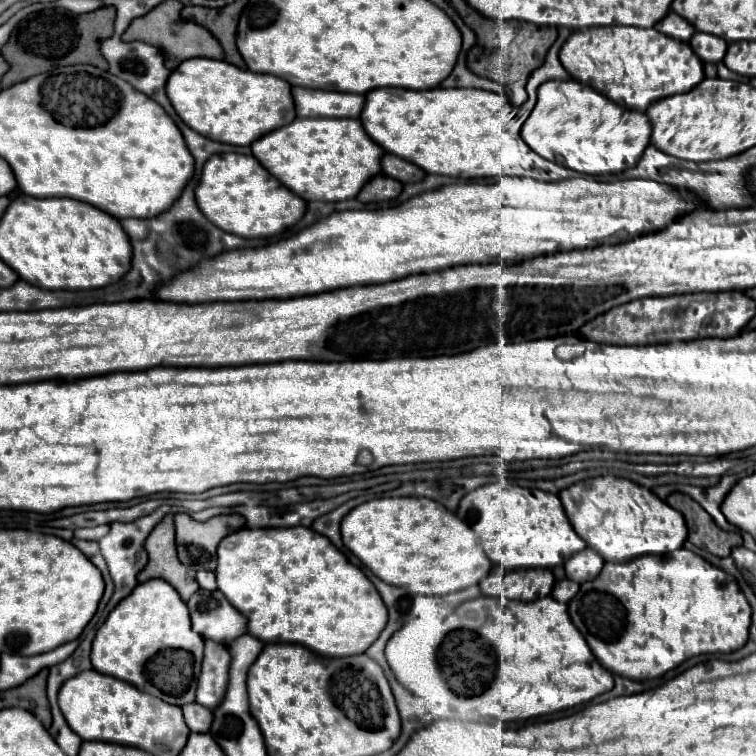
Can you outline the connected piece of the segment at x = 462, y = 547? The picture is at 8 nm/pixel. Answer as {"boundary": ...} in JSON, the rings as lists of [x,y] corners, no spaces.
{"boundary":[[[387,497],[355,507],[341,525],[345,547],[381,581],[399,587],[423,585],[417,593],[447,595],[477,585],[493,569],[477,535],[453,511],[427,497]]]}

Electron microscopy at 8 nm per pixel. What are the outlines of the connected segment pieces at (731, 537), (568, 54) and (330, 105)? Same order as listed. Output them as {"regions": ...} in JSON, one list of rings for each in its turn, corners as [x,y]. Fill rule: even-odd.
{"regions":[[[[671,493],[667,497],[667,503],[673,509],[679,509],[689,525],[689,541],[713,555],[719,557],[727,557],[731,555],[733,547],[743,545],[743,539],[739,533],[727,533],[723,529],[719,529],[715,525],[715,521],[711,521],[711,517],[707,517],[707,513],[703,513],[703,509],[699,509],[699,505],[695,505],[695,501],[691,501],[691,497],[683,495],[683,493]]],[[[589,27],[573,31],[559,51],[561,65],[575,81],[591,85],[617,105],[645,111],[651,103],[687,93],[703,81],[703,63],[683,41],[675,41],[655,29],[639,27]]],[[[293,87],[293,101],[297,117],[353,117],[357,119],[365,95],[341,93],[341,91],[321,91],[307,87]]]]}

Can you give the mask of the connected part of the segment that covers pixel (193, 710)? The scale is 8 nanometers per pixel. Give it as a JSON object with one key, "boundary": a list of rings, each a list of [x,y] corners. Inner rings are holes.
{"boundary":[[[187,703],[183,705],[183,715],[193,733],[207,733],[211,729],[211,721],[213,721],[211,709],[199,703]]]}

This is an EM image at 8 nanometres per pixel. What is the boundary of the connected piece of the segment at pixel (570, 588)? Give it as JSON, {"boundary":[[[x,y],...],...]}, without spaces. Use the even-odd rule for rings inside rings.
{"boundary":[[[561,579],[561,581],[555,583],[555,589],[553,589],[551,595],[553,595],[557,601],[567,603],[571,597],[575,597],[577,589],[579,589],[579,583],[575,583],[575,581],[571,581],[571,579]]]}

